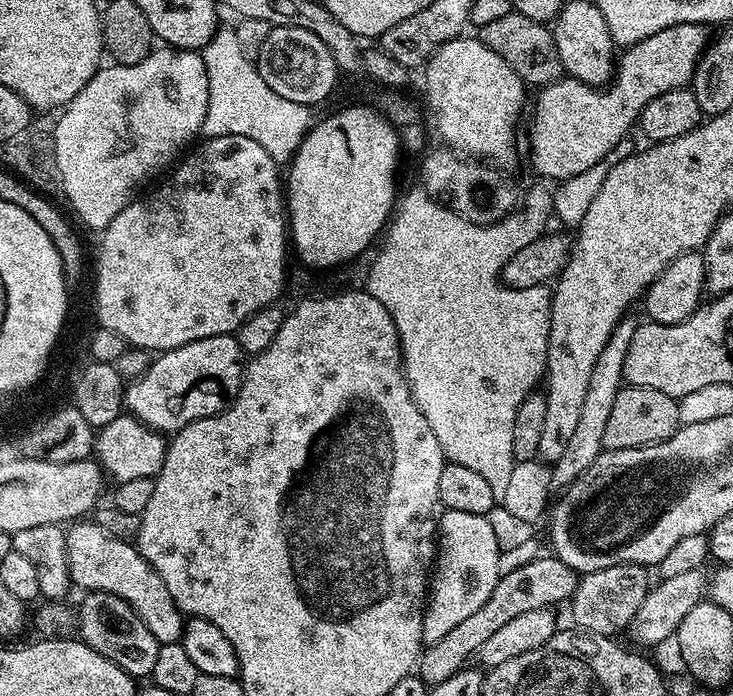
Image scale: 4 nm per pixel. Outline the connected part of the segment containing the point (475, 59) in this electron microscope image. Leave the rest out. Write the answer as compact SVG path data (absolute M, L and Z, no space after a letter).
M457 38L442 45L428 63L423 65L424 96L428 99L426 112L430 117L431 127L445 140L449 149L468 158L483 158L488 162L508 160L516 152L516 115L524 108L524 79L494 50L490 50L478 38Z

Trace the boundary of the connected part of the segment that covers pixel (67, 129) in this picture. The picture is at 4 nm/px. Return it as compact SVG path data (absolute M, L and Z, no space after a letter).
M160 46L153 52L134 64L109 64L101 67L94 78L90 80L78 92L74 99L61 111L57 117L55 126L55 157L58 161L60 185L63 196L72 203L79 218L90 228L103 230L122 212L126 205L130 204L137 195L136 190L148 180L158 175L162 170L169 168L177 161L177 158L197 139L203 131L206 110L209 106L209 76L206 74L206 66L203 55L193 49L178 49L171 46Z

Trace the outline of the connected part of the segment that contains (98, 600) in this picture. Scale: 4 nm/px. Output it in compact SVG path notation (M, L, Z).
M88 592L85 600L78 607L78 636L84 643L90 645L94 650L98 650L98 654L102 654L106 658L110 658L110 662L114 662L122 670L126 670L133 678L151 677L154 670L154 662L157 661L160 643L158 638L154 638L154 634L150 634L150 630L146 626L146 622L142 622L142 618L133 610L130 605L109 592Z

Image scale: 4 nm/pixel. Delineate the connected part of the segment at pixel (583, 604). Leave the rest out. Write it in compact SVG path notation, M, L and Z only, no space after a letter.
M619 564L585 573L577 581L575 594L570 601L572 618L577 623L575 625L603 636L613 637L620 631L623 633L652 586L648 572L645 565Z

